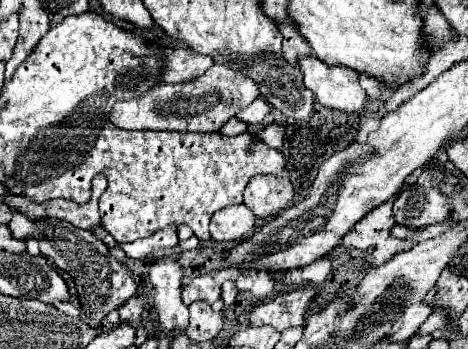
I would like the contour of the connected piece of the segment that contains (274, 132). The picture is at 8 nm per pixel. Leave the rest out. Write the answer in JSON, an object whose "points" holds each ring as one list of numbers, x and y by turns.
{"points":[[273,123,273,125,267,125,265,129,261,129,259,133,255,133,253,137,255,137,257,141,273,147,273,149,281,149,281,145,283,145,283,129,285,129,283,125]]}

